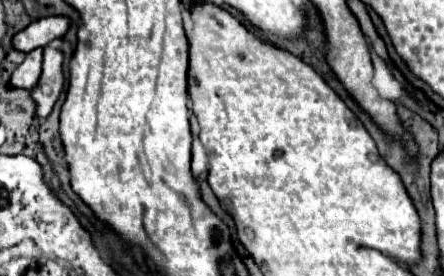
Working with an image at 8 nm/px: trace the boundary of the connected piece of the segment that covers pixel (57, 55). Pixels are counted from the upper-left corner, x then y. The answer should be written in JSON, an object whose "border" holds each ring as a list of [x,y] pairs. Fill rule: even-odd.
{"border":[[[45,47],[43,53],[43,75],[39,79],[39,85],[31,91],[33,99],[37,101],[37,115],[39,119],[45,119],[55,101],[59,99],[61,91],[63,91],[63,51],[61,49],[53,49],[53,47]]]}

